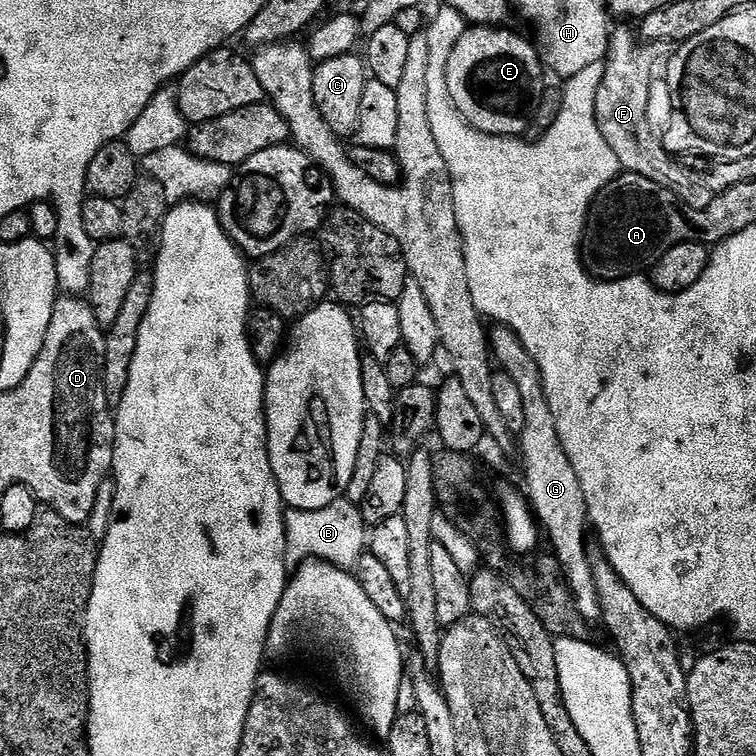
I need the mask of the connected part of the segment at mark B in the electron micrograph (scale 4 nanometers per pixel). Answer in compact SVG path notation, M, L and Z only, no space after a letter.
M345 498L335 500L322 510L287 509L284 525L287 536L286 562L290 570L312 559L325 560L345 570L355 569L368 544L368 526L361 516L359 505Z

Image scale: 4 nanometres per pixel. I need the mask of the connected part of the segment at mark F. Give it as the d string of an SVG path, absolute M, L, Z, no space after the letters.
M628 28L611 29L608 37L608 54L604 57L604 73L602 74L602 86L598 86L596 95L596 121L598 130L606 142L610 142L610 150L618 158L621 169L632 174L646 174L651 180L658 181L666 190L670 190L676 195L676 199L688 208L706 210L710 206L714 193L710 186L706 186L706 178L696 171L695 167L683 168L679 164L677 157L664 149L663 143L652 133L652 128L648 125L648 103L652 100L652 71L656 68L656 63L660 60L661 49L651 42L638 42L635 31Z

